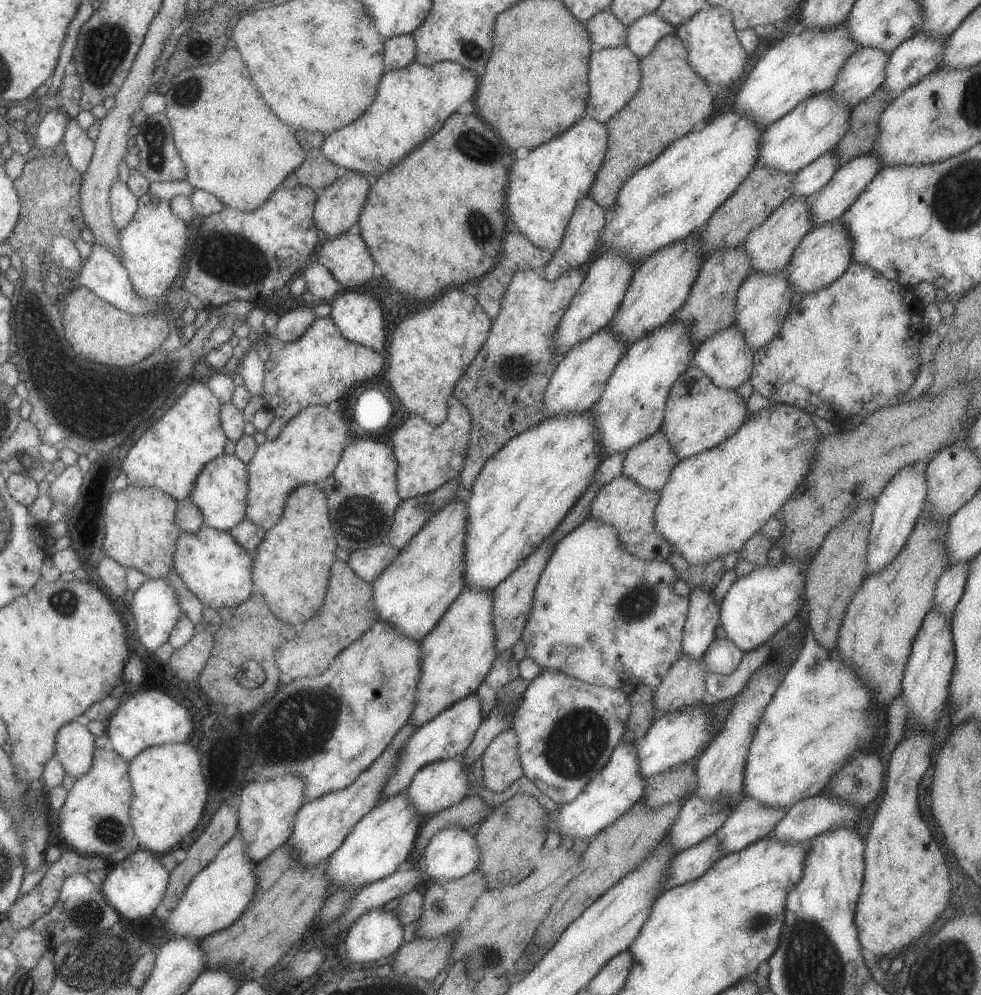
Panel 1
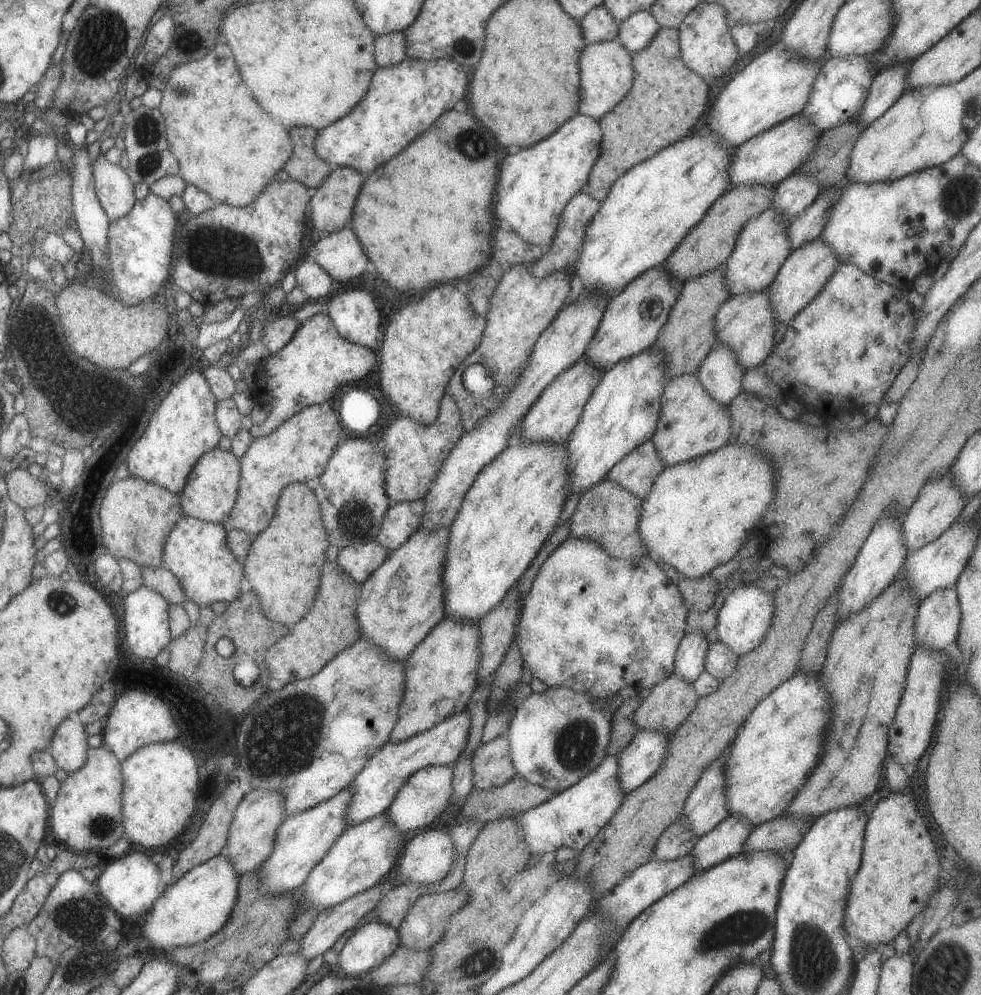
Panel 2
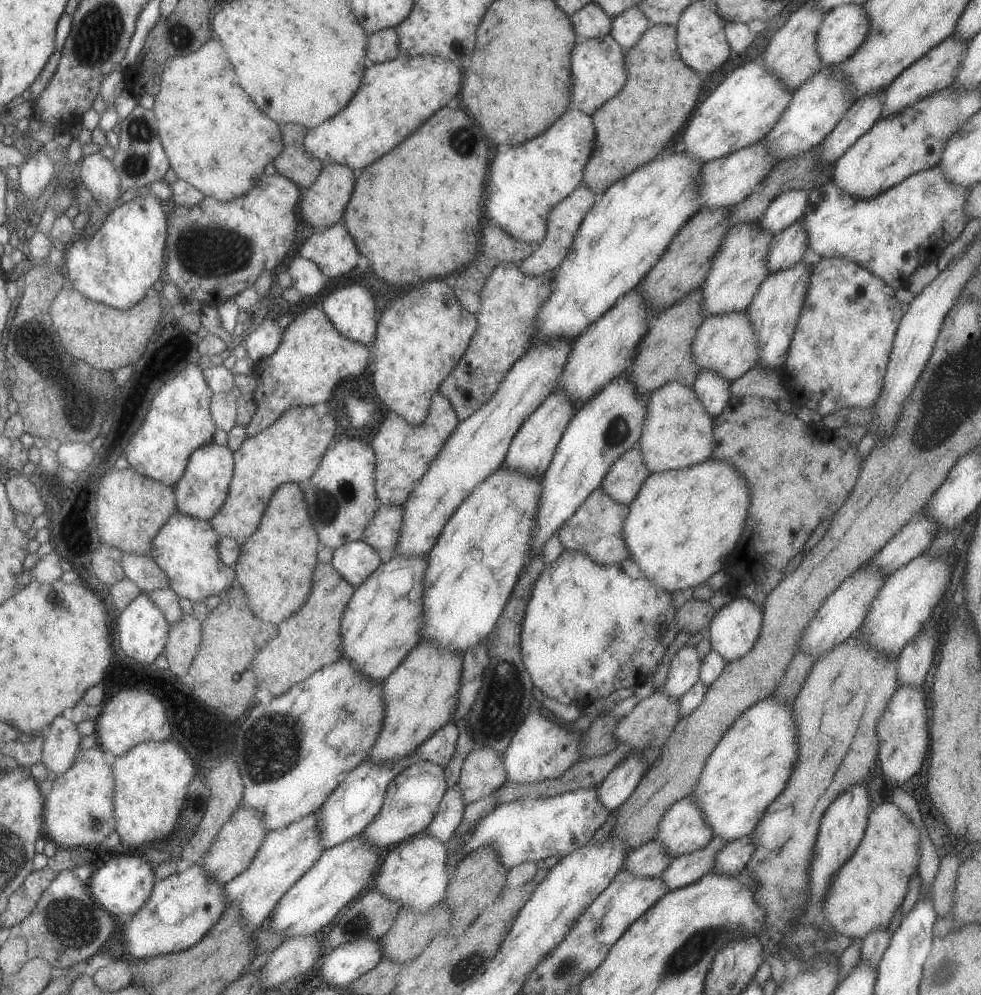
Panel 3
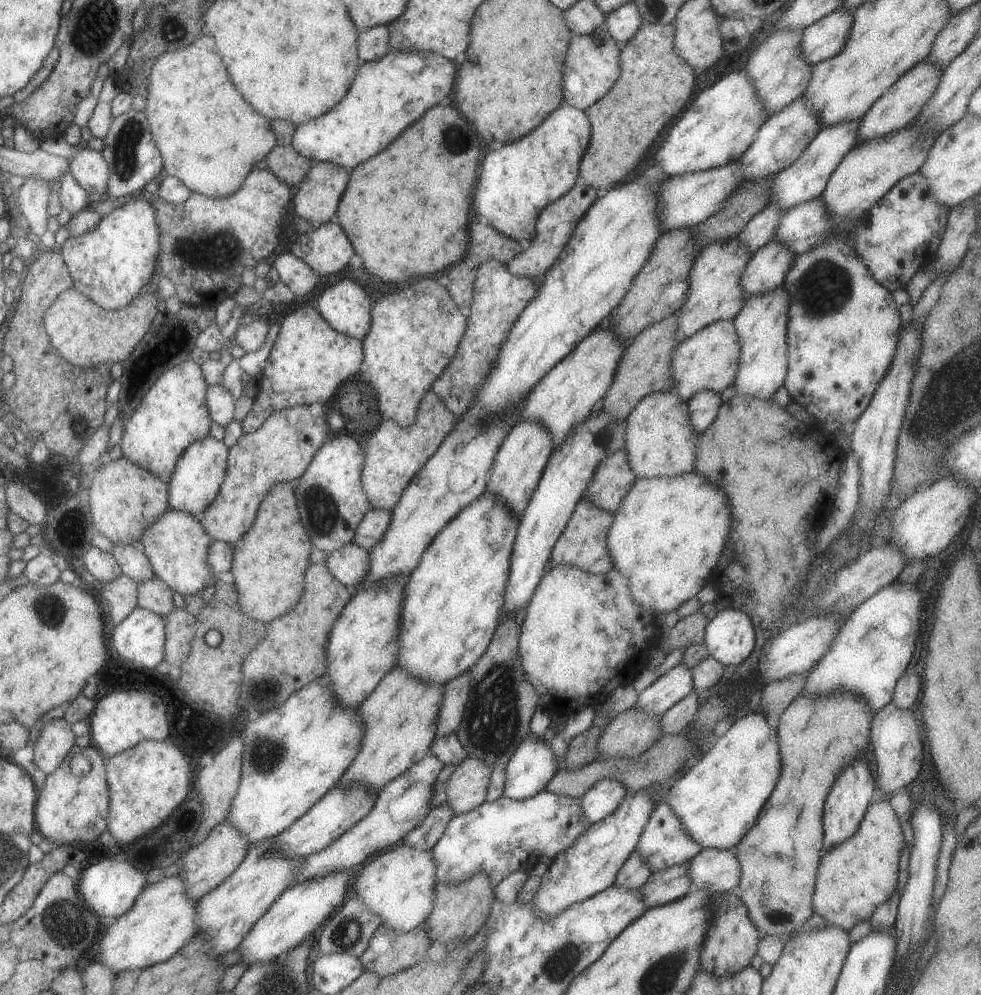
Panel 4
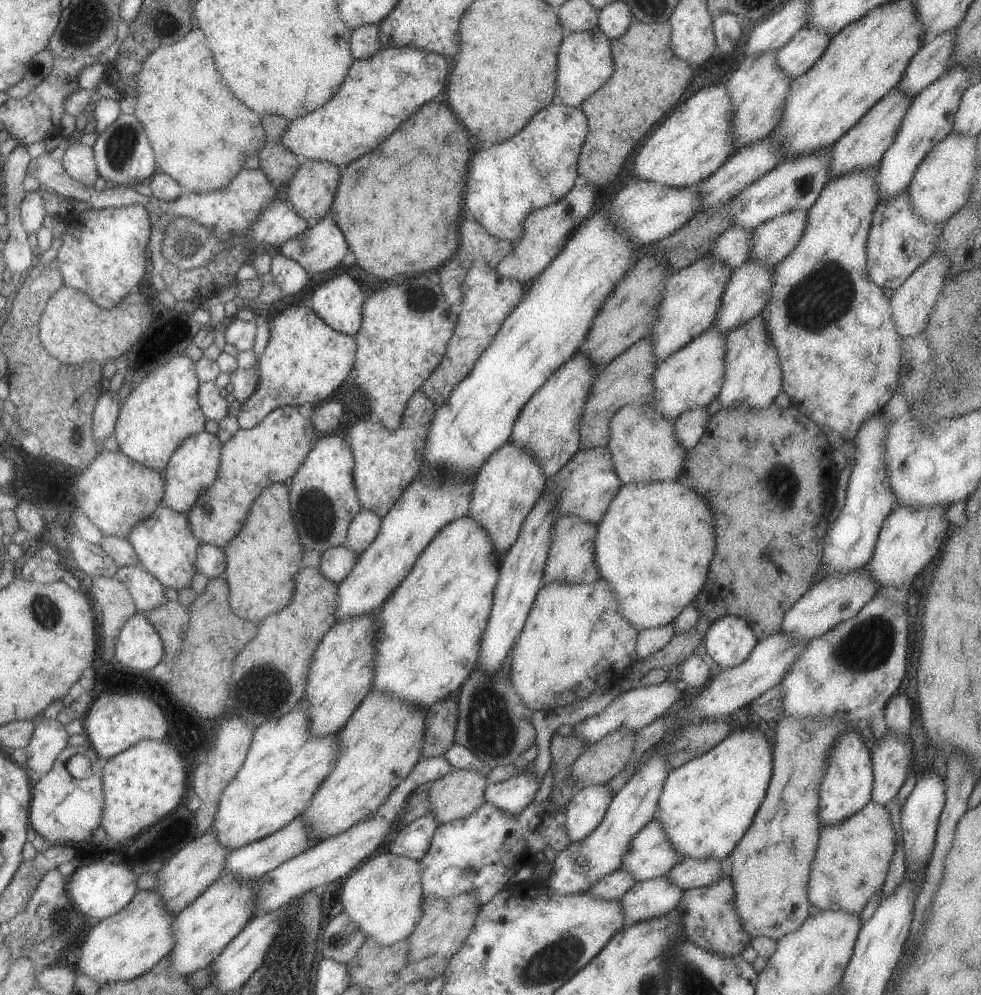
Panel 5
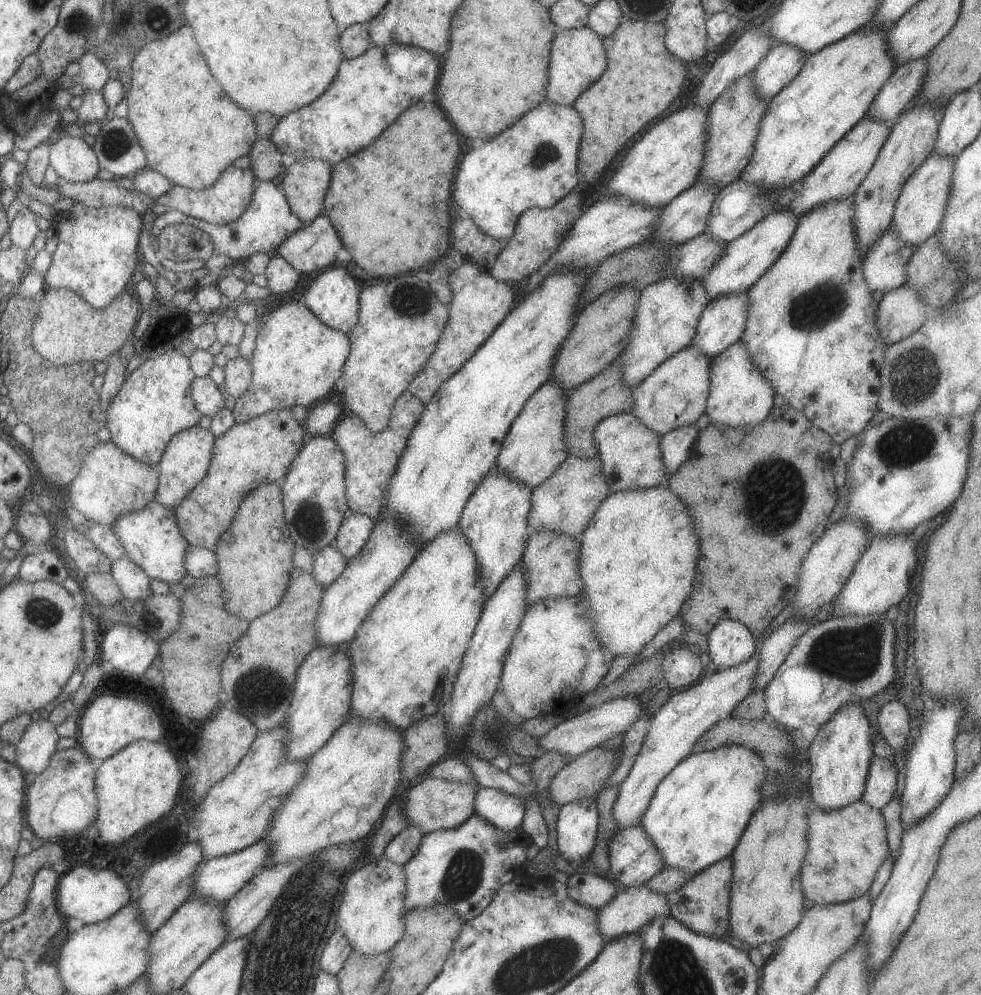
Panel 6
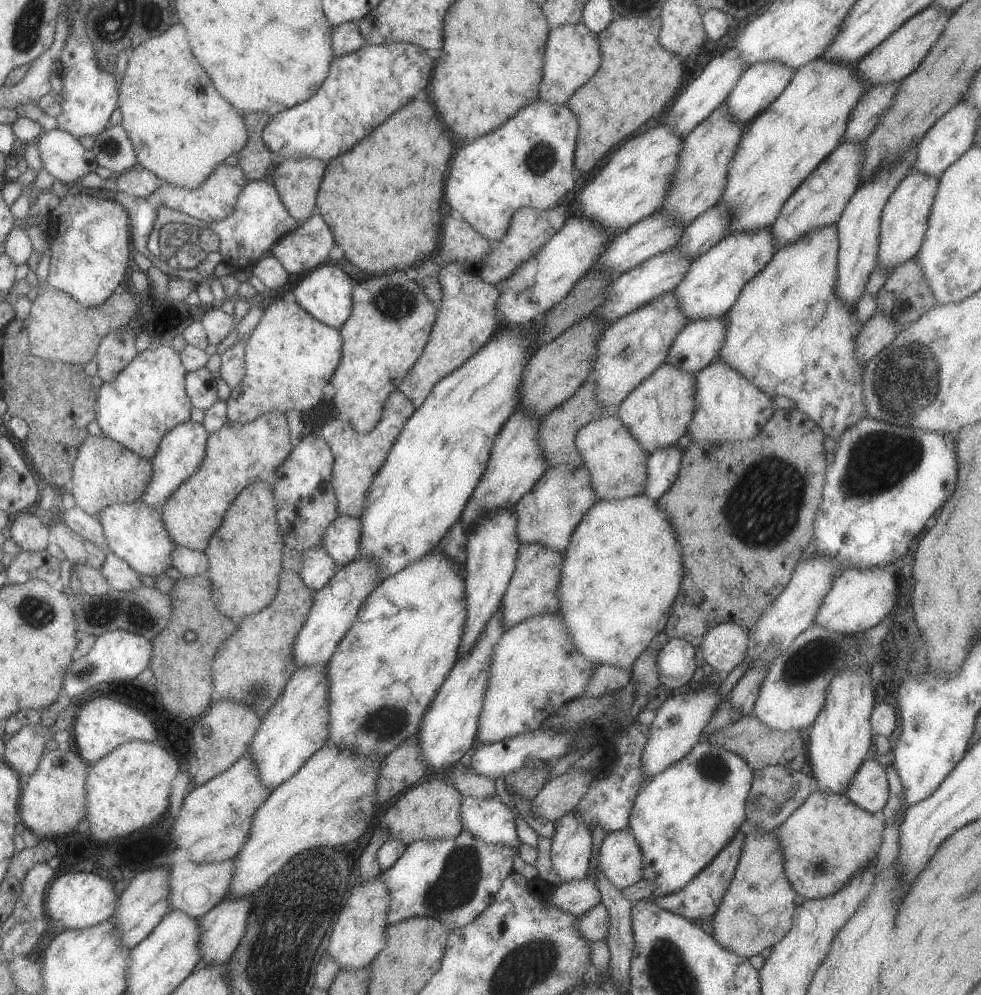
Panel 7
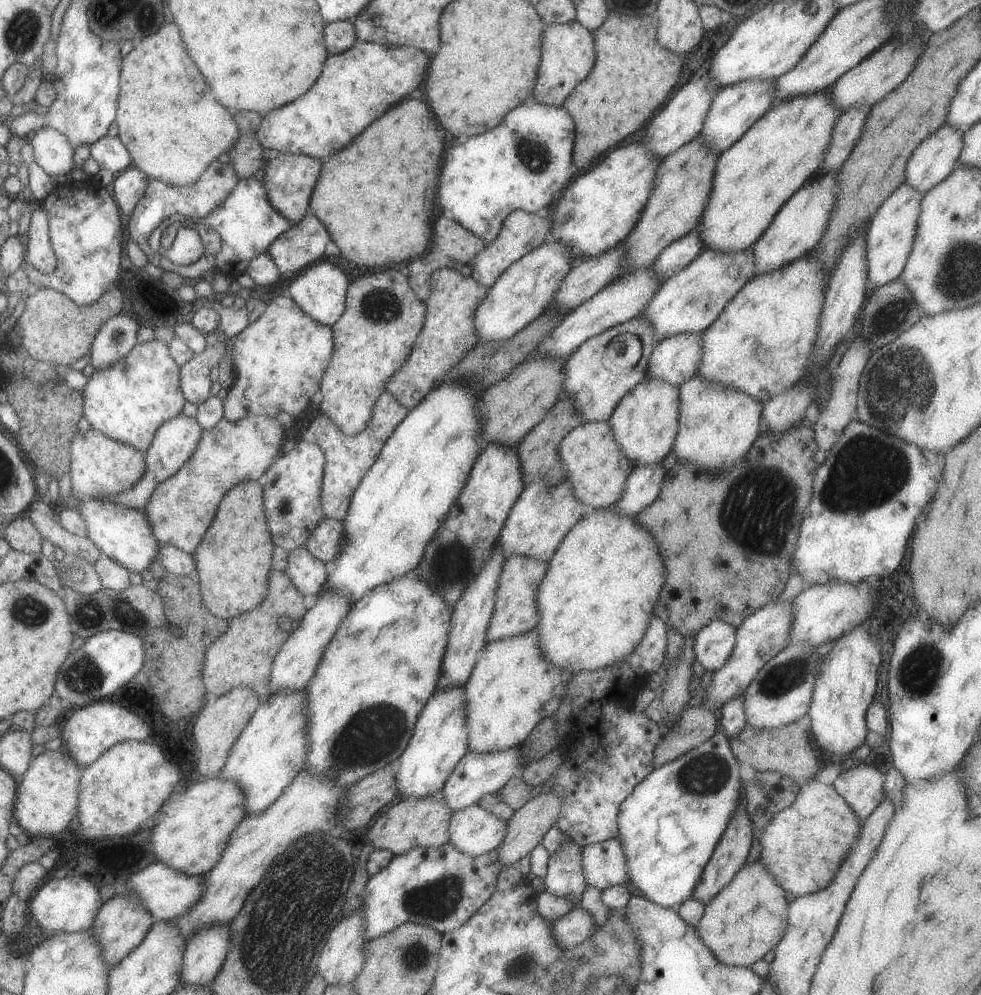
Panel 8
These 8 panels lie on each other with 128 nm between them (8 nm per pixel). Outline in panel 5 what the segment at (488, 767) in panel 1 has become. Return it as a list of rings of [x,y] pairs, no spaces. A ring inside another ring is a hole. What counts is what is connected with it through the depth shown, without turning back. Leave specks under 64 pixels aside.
[[[452,770],[429,785],[431,814],[439,824],[469,816],[483,803],[488,782],[481,772]]]

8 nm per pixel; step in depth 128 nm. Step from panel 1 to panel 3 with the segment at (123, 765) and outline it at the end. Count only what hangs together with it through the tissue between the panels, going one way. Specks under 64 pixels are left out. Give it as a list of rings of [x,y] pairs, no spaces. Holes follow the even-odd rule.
[[[99,746],[79,749],[69,770],[58,774],[44,790],[42,836],[53,841],[57,848],[99,844],[115,832],[114,780],[110,763],[110,756]]]

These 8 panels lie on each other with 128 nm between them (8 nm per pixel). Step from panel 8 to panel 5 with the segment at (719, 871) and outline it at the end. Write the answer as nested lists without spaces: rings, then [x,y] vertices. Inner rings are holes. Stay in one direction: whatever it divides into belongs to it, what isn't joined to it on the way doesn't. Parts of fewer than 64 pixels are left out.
[[[726,875],[709,886],[682,891],[682,901],[676,910],[681,916],[681,928],[686,939],[707,952],[721,956],[739,956],[751,942],[752,937],[743,930],[739,922],[732,882]]]

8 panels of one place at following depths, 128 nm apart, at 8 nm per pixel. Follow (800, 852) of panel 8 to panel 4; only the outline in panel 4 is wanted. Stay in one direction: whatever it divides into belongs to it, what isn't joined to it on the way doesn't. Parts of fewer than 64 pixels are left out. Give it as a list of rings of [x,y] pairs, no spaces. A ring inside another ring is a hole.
[[[874,801],[867,807],[853,836],[822,852],[815,886],[811,895],[812,910],[825,923],[848,932],[863,920],[869,920],[879,904],[889,900],[897,886],[897,864],[905,846],[899,820],[887,801]]]

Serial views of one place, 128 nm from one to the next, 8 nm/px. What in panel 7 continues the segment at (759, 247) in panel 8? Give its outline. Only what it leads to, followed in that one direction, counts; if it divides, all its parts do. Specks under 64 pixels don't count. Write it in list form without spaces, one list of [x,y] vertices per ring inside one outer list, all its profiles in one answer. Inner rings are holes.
[[[842,139],[825,158],[801,181],[795,192],[786,198],[771,225],[773,240],[777,240],[777,249],[793,240],[805,236],[807,232],[833,224],[839,220],[851,195],[861,181],[861,160],[863,160],[864,142],[847,142]]]

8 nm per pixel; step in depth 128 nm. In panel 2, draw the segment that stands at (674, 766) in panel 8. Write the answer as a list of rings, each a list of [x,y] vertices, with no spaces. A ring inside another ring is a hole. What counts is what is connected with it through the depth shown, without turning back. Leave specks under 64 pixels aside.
[[[793,673],[785,682],[773,689],[745,718],[737,736],[728,744],[723,778],[725,778],[725,808],[729,814],[745,818],[749,824],[761,824],[787,812],[789,802],[797,796],[819,758],[823,756],[825,726],[829,722],[827,712],[829,692],[823,688],[817,674]]]

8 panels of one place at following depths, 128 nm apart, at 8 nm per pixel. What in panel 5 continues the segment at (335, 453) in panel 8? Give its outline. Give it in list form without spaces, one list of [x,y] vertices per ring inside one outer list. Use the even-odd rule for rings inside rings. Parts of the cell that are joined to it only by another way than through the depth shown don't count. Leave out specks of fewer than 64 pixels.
[[[415,391],[407,400],[399,428],[387,429],[381,422],[364,419],[345,430],[344,438],[355,460],[353,488],[362,510],[375,512],[379,517],[385,516],[407,484],[416,478],[423,466],[425,438],[435,410],[437,408],[432,400],[423,392]]]

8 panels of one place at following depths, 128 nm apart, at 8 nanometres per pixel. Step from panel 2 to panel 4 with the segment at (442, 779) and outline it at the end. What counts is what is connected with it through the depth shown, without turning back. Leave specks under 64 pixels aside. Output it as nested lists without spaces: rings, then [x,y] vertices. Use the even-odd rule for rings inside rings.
[[[427,749],[425,756],[421,757],[413,766],[407,768],[403,774],[389,780],[381,788],[377,793],[377,800],[373,804],[373,808],[367,812],[365,818],[361,818],[355,826],[339,836],[337,842],[333,840],[327,848],[314,852],[303,859],[295,883],[305,882],[313,876],[321,878],[321,876],[333,874],[335,870],[337,872],[349,870],[354,873],[372,856],[399,844],[403,836],[407,832],[411,832],[413,828],[417,828],[433,808],[431,806],[433,784],[443,765]]]

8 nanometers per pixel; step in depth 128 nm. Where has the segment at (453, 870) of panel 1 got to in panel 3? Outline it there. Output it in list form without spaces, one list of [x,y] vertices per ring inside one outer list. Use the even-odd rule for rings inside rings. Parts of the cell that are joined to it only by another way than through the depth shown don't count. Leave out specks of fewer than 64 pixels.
[[[423,832],[397,843],[383,853],[371,887],[381,892],[391,902],[397,902],[401,909],[409,908],[411,912],[425,912],[437,902],[444,900],[449,880],[446,844]]]

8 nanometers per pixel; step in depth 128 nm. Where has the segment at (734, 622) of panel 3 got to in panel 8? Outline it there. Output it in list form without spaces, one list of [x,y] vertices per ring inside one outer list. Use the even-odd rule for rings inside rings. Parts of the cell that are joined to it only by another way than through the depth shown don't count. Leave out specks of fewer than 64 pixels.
[[[715,619],[697,632],[693,640],[693,652],[705,671],[717,670],[725,664],[735,644],[735,629],[729,623]]]

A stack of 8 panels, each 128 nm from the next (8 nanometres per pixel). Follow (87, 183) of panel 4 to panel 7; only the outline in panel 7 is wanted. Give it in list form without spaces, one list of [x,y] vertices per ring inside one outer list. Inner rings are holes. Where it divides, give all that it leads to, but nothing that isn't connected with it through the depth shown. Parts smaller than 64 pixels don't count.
[[[45,131],[35,144],[44,168],[53,178],[69,187],[80,177],[93,172],[97,161],[92,150],[84,149],[67,131]]]

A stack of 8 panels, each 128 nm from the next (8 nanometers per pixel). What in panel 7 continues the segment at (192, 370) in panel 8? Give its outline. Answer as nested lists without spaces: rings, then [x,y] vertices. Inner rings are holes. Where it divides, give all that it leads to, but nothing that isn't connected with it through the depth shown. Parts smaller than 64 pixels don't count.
[[[206,367],[199,368],[199,370],[195,370],[195,372],[186,372],[184,380],[185,392],[193,408],[200,408],[204,413],[205,410],[211,408],[211,406],[217,402],[217,380]]]

